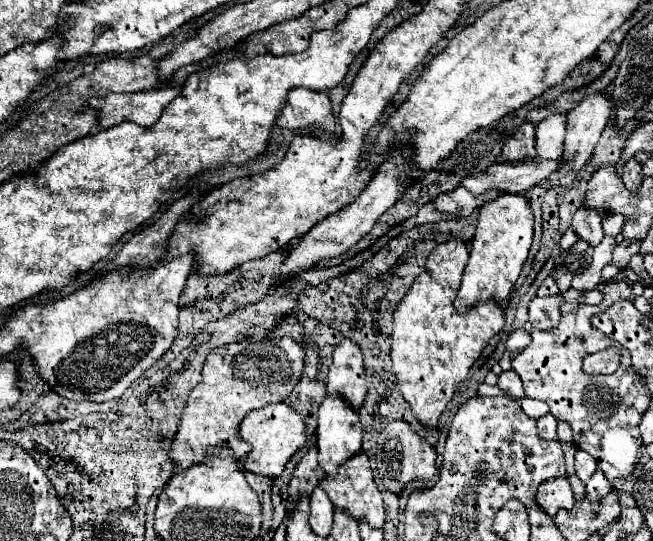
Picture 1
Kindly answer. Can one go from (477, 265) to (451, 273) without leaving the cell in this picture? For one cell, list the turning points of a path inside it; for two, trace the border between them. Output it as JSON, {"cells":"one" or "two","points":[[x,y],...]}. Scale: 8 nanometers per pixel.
{"cells":"two","points":[[468,244],[469,259],[467,260],[460,290],[456,295],[454,303],[454,307],[458,312]]}

